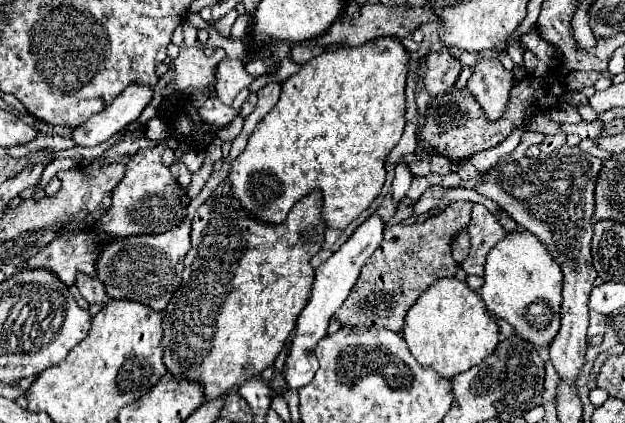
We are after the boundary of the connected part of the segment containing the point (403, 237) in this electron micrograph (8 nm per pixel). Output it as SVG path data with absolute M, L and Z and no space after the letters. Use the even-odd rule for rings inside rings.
M452 202L448 208L444 208L440 214L430 216L424 224L396 224L396 226L386 226L384 228L384 242L382 246L366 260L360 278L356 280L354 288L350 290L350 296L346 302L336 310L334 320L340 322L340 326L364 326L364 328L388 328L394 332L400 332L404 326L406 312L416 304L420 294L428 290L436 280L440 278L452 278L456 274L458 264L452 258L452 240L456 234L460 234L468 222L470 222L470 212L472 212L474 202Z

